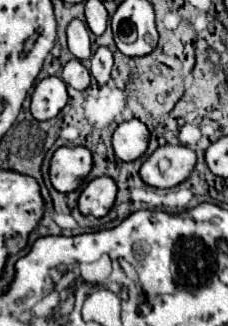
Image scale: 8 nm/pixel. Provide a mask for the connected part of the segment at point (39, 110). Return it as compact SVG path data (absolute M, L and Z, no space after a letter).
M47 76L35 86L31 96L31 114L39 120L49 120L61 112L67 100L69 94L65 82L57 76Z

